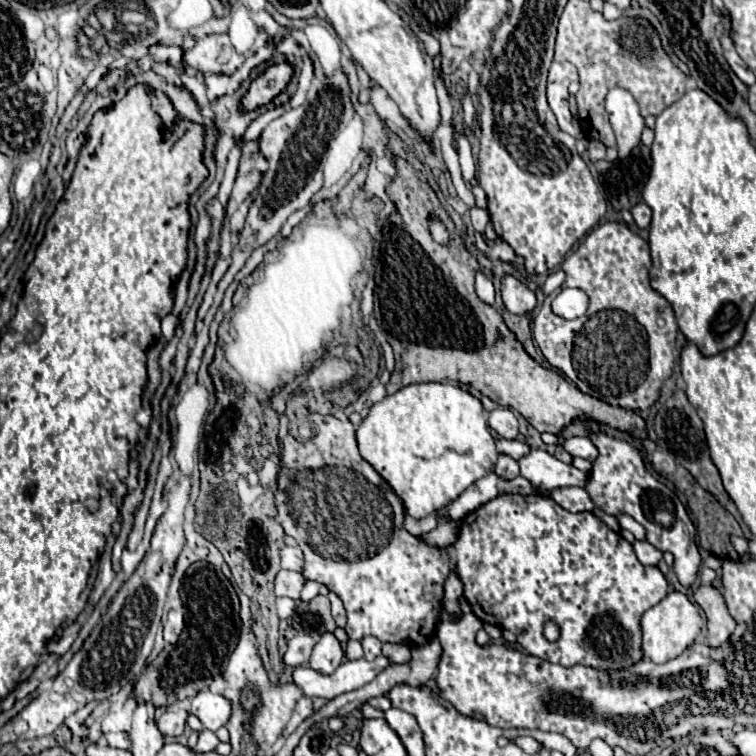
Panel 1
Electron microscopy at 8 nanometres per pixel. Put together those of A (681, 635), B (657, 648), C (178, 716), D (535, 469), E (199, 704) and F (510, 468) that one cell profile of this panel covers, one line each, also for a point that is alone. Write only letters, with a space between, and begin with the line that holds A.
A B
C
D
E
F

